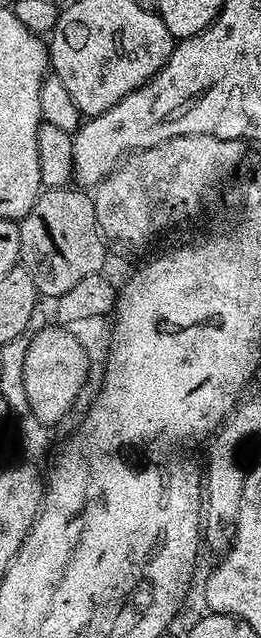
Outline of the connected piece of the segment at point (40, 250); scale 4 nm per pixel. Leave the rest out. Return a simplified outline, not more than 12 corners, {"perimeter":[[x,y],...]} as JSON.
{"perimeter":[[50,188],[19,221],[42,297],[105,264],[88,191]]}

